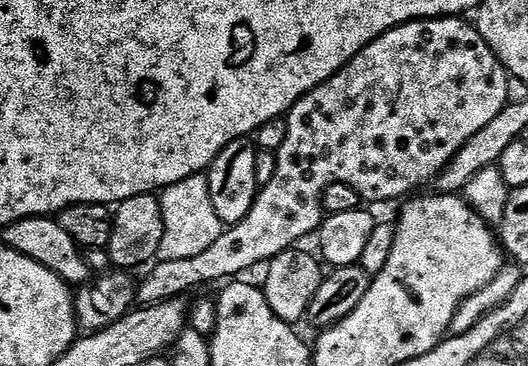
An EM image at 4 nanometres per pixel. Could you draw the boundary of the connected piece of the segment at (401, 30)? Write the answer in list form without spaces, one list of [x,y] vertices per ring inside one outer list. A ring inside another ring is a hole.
[[[441,16],[435,20],[412,20],[408,24],[399,24],[397,28],[392,28],[388,32],[383,32],[382,35],[376,39],[374,42],[370,42],[367,44],[367,46],[364,47],[364,49],[361,50],[353,60],[350,61],[342,69],[340,72],[336,72],[333,74],[329,80],[326,82],[322,82],[316,89],[313,90],[313,92],[306,93],[302,99],[299,100],[294,107],[292,107],[292,111],[287,113],[286,119],[288,121],[288,125],[286,126],[286,142],[282,142],[282,146],[279,148],[276,154],[276,169],[274,170],[274,178],[266,185],[263,185],[257,191],[256,194],[256,201],[254,202],[254,206],[250,210],[250,214],[246,214],[246,218],[242,218],[242,222],[238,222],[237,224],[233,224],[231,226],[225,227],[224,231],[220,233],[220,237],[218,238],[218,242],[213,242],[212,245],[209,246],[209,248],[203,252],[202,254],[197,254],[194,258],[174,258],[173,260],[160,260],[159,262],[153,263],[151,267],[147,269],[148,277],[145,278],[144,281],[139,281],[138,287],[136,289],[136,297],[135,299],[139,301],[141,305],[147,306],[149,304],[159,304],[162,300],[171,300],[173,298],[179,297],[181,294],[180,292],[192,292],[195,290],[195,288],[200,288],[203,286],[203,284],[216,284],[219,285],[221,282],[227,281],[229,278],[240,278],[243,276],[240,276],[243,274],[243,272],[248,272],[251,270],[251,268],[256,268],[259,266],[267,265],[268,261],[273,260],[274,257],[276,257],[278,254],[282,254],[284,251],[286,251],[287,248],[294,248],[297,247],[301,242],[300,240],[304,240],[307,238],[308,235],[315,233],[317,229],[320,227],[320,223],[323,222],[325,218],[325,210],[322,206],[322,194],[326,190],[326,186],[330,186],[334,182],[348,182],[348,185],[353,188],[354,190],[358,190],[358,194],[360,195],[361,201],[368,202],[368,200],[396,200],[399,198],[399,196],[407,197],[409,194],[415,193],[417,190],[415,188],[420,188],[423,186],[423,184],[428,183],[428,185],[435,181],[436,177],[439,176],[440,171],[443,170],[443,168],[448,165],[448,163],[452,160],[454,154],[458,152],[466,144],[466,142],[470,142],[470,138],[474,138],[474,134],[478,134],[478,130],[482,130],[482,126],[488,125],[489,122],[493,118],[498,118],[498,114],[501,110],[504,109],[505,106],[509,104],[508,102],[508,81],[510,79],[507,70],[504,68],[504,65],[500,63],[500,60],[498,57],[492,53],[490,50],[490,46],[486,41],[482,38],[482,34],[480,31],[476,28],[475,23],[469,22],[468,24],[466,21],[467,19],[461,18],[460,16]]]

